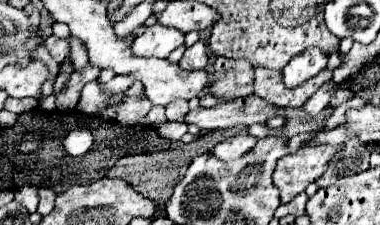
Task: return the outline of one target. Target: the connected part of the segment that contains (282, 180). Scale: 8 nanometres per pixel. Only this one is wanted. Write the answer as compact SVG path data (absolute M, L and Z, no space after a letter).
M306 145L296 153L278 159L272 181L280 189L282 203L292 201L306 189L308 183L316 181L328 169L330 159L342 149L342 145Z

